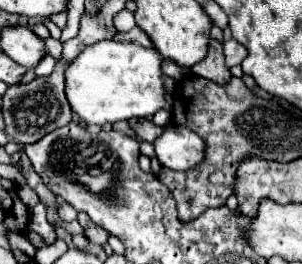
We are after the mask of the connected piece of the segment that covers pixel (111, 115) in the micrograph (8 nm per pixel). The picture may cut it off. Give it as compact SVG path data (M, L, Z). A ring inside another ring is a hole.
M104 40L82 50L66 68L66 98L72 112L86 124L114 124L118 120L148 118L158 110L172 110L172 98L164 90L162 54L134 42Z

